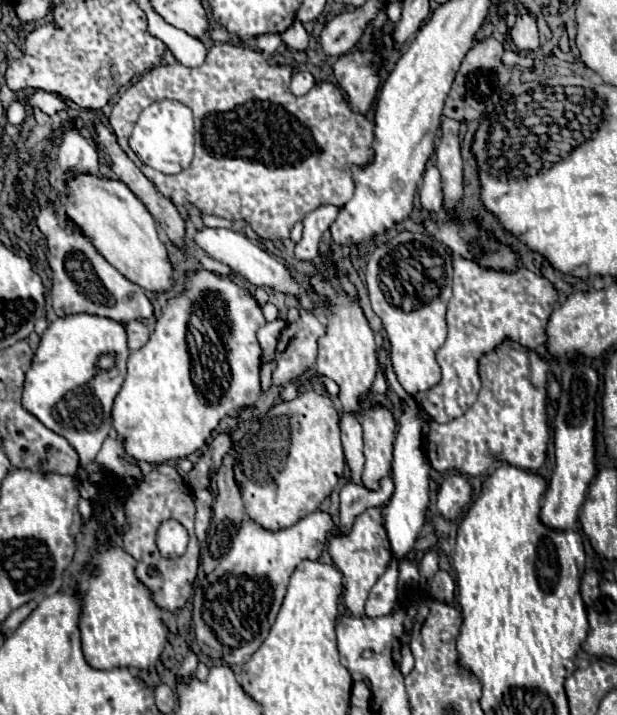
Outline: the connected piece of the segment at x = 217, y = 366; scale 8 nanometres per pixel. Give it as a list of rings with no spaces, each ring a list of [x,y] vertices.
[[[199,270],[195,274],[189,276],[187,280],[187,290],[183,296],[179,298],[173,298],[169,300],[169,304],[163,308],[163,316],[157,320],[155,324],[155,330],[149,338],[149,342],[137,350],[137,352],[131,352],[129,360],[127,360],[127,376],[125,376],[125,382],[121,386],[121,392],[117,394],[115,398],[115,404],[113,404],[113,428],[117,432],[117,440],[121,440],[125,452],[135,458],[137,462],[149,462],[149,464],[161,464],[161,462],[167,462],[167,460],[179,460],[179,458],[187,458],[189,454],[197,452],[205,440],[211,436],[211,432],[219,426],[219,422],[231,414],[233,410],[239,410],[243,406],[253,406],[259,396],[261,396],[261,386],[259,386],[259,358],[261,358],[261,348],[257,344],[257,338],[255,338],[255,332],[259,326],[265,324],[265,318],[261,314],[261,308],[259,304],[249,296],[247,290],[239,288],[231,278],[227,276],[217,276],[215,272],[207,272],[207,270]]]

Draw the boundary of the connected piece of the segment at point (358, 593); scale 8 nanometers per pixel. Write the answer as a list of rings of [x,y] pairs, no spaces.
[[[371,508],[371,510],[365,510],[365,514],[357,516],[349,536],[331,536],[329,554],[333,558],[333,564],[341,570],[345,578],[343,606],[347,614],[353,618],[365,618],[365,600],[369,596],[369,590],[373,588],[377,578],[387,570],[393,558],[391,546],[389,546],[389,540],[381,522],[381,508]]]

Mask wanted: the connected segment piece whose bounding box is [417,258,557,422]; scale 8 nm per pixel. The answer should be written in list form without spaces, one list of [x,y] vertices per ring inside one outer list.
[[[455,258],[453,268],[453,298],[447,308],[449,334],[443,348],[437,350],[443,378],[437,386],[423,392],[423,400],[417,400],[421,410],[431,414],[435,422],[459,418],[477,400],[481,390],[477,362],[483,354],[489,354],[505,340],[519,342],[531,350],[538,344],[545,344],[545,324],[557,302],[557,292],[551,282],[523,266],[507,272],[483,268],[473,260]]]

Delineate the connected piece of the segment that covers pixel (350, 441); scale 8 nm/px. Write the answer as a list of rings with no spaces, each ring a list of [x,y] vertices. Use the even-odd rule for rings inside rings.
[[[341,412],[341,442],[349,468],[349,482],[361,484],[365,458],[363,458],[363,434],[361,434],[361,424],[357,414]]]

